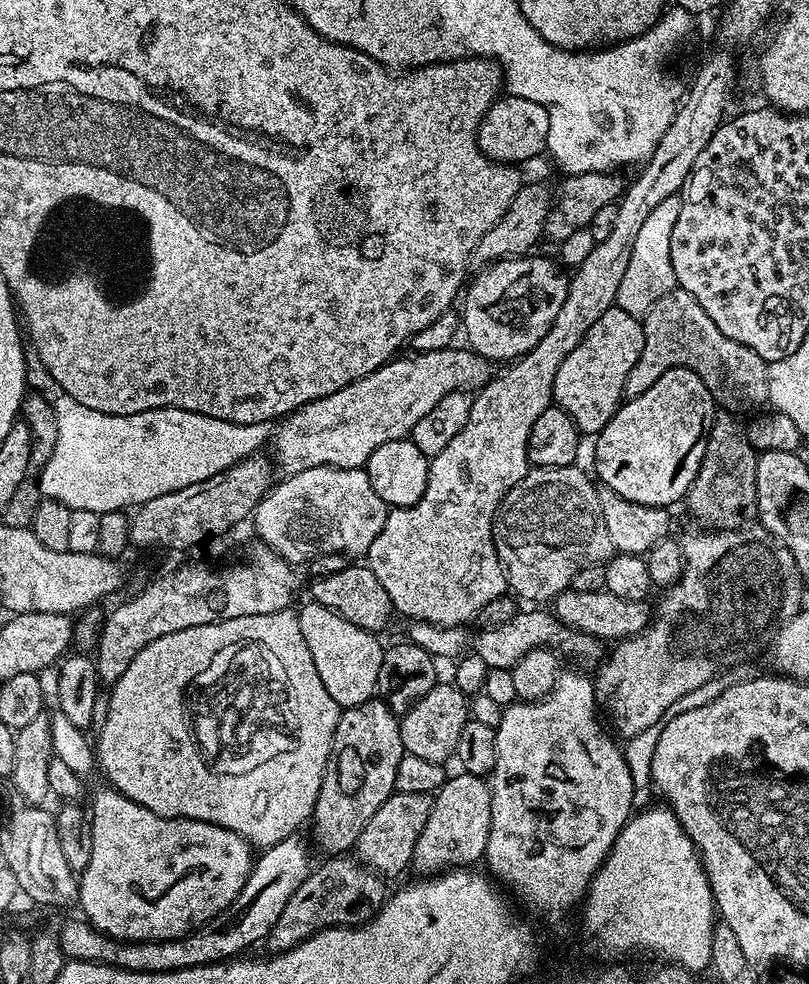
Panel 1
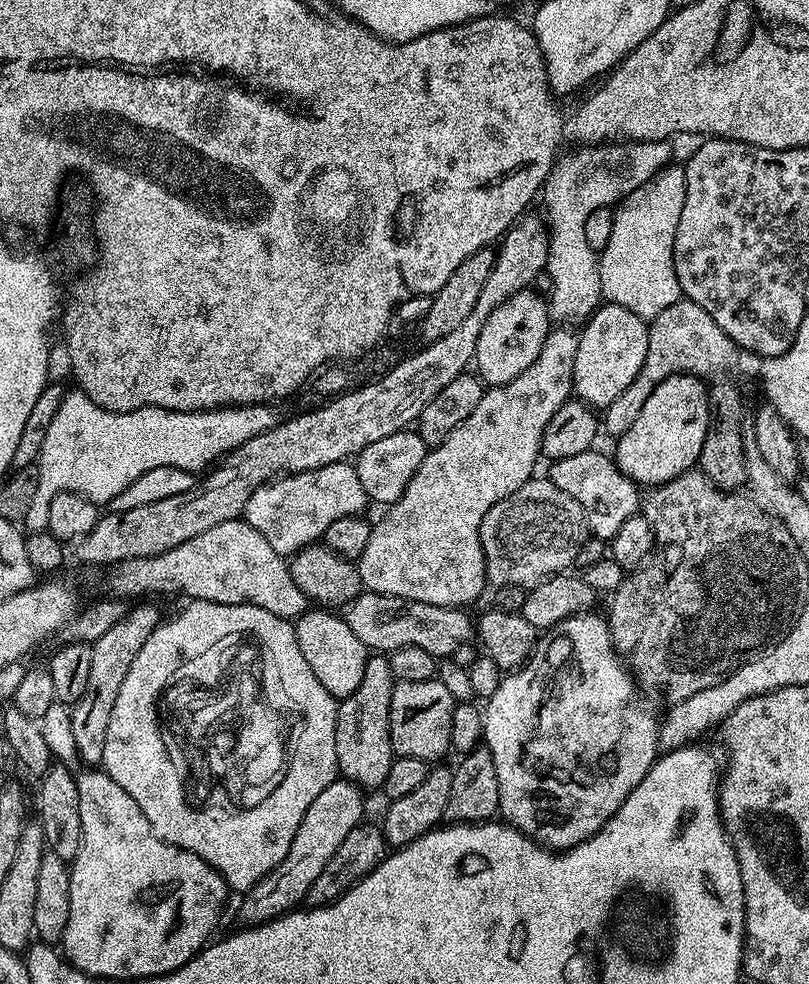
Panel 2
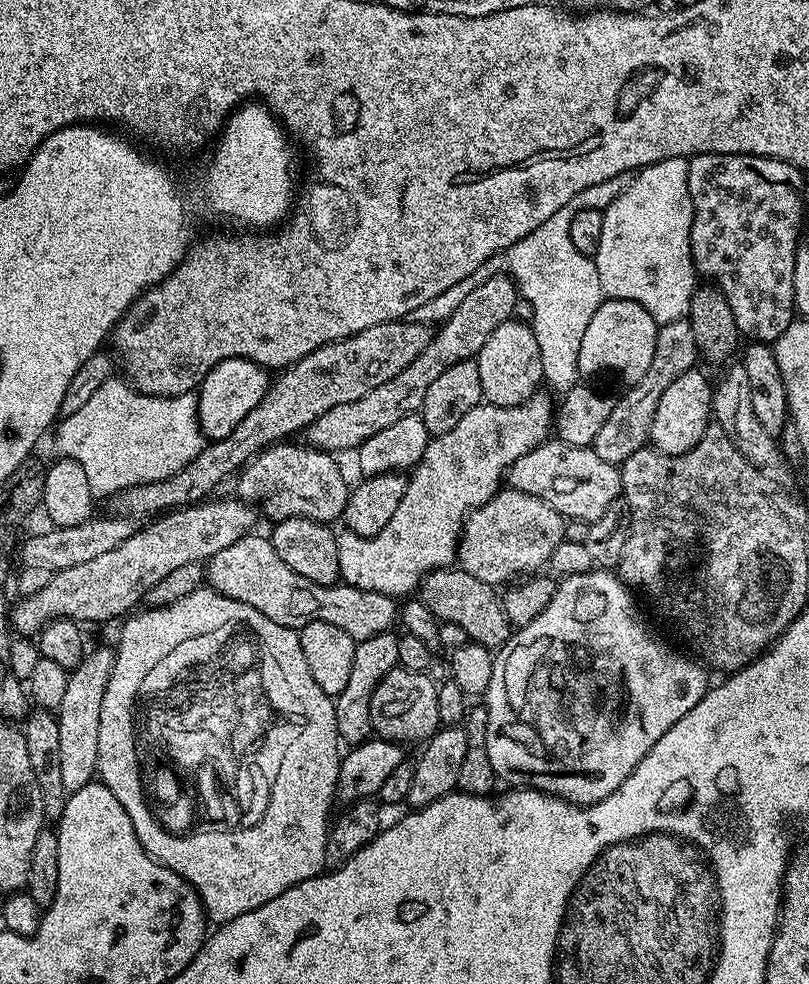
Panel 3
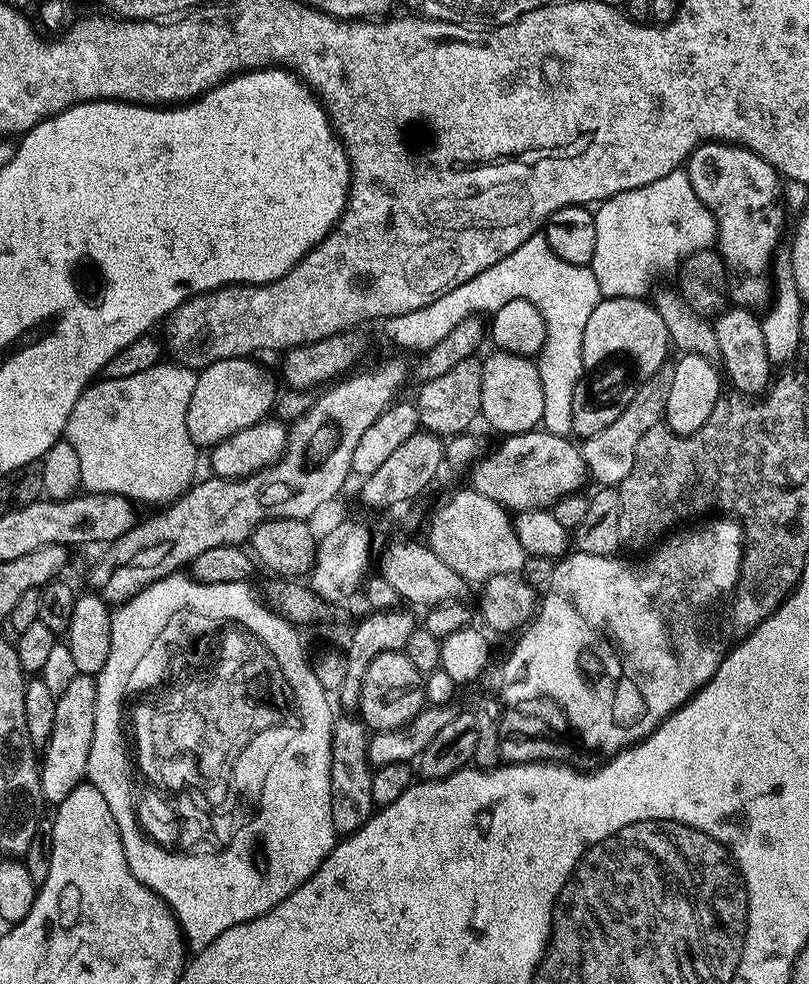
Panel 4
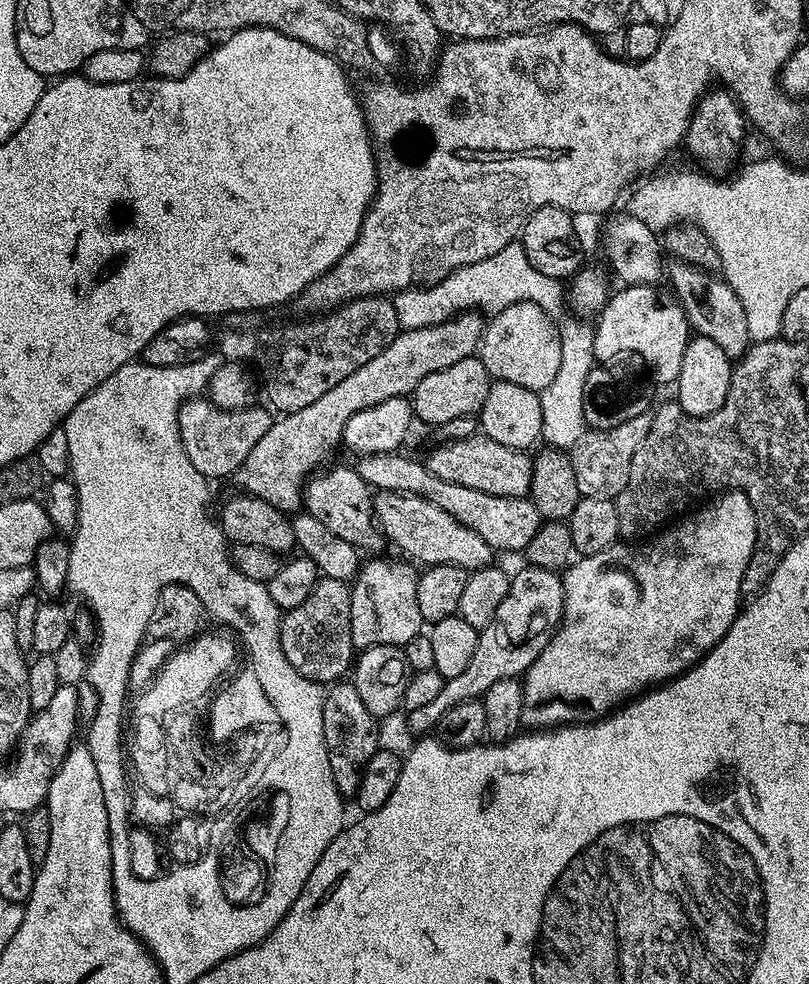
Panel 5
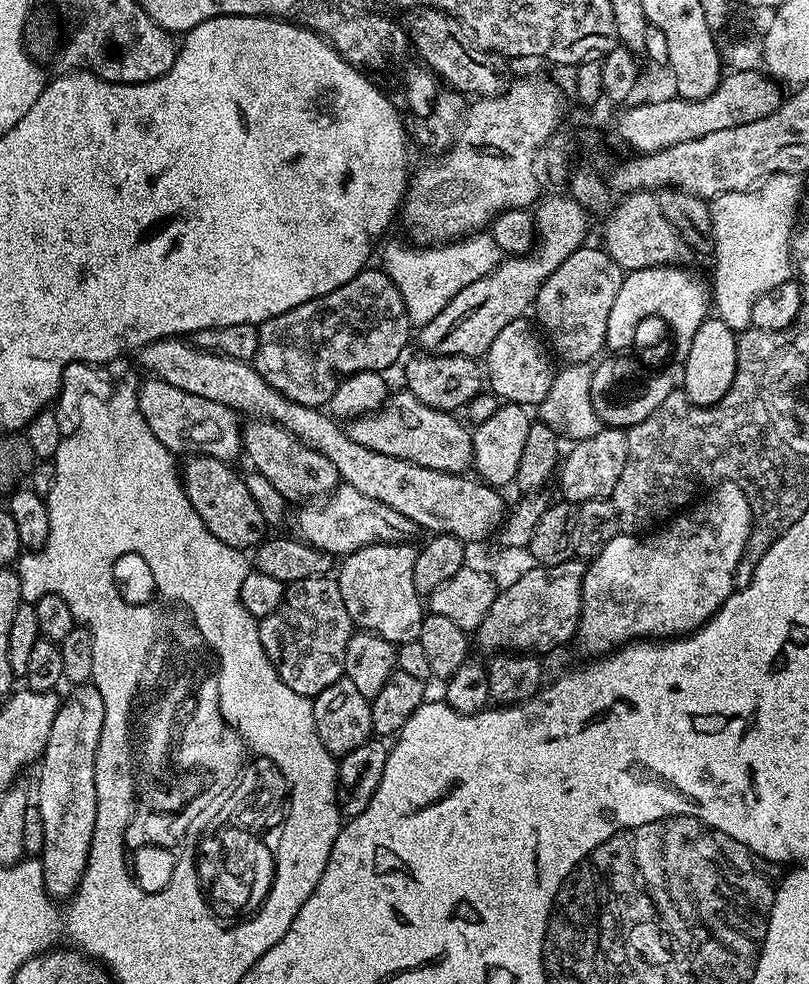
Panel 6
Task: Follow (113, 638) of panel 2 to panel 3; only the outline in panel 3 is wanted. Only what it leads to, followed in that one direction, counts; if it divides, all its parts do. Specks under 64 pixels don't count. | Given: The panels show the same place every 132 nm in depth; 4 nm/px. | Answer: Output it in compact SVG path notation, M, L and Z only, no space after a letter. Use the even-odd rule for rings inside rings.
M111 647L96 648L85 655L83 662L71 669L66 682L66 695L58 709L58 734L62 749L62 786L65 793L82 790L82 786L93 783L98 773L98 722L102 718L102 698L110 674L114 670L116 653Z

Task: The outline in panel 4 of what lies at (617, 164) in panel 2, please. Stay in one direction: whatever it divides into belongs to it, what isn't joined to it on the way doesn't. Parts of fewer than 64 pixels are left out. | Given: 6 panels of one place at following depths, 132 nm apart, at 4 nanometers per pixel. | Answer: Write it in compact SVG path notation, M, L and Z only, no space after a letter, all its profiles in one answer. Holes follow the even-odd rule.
M543 234L531 236L525 244L518 246L518 250L514 250L514 254L506 254L506 258L502 258L502 262L494 262L494 266L482 270L482 274L474 274L474 278L470 278L470 282L462 282L462 286L442 294L442 298L434 298L434 302L430 302L418 310L387 317L383 321L382 327L384 327L390 343L405 348L405 350L400 350L405 353L414 351L415 354L424 354L428 349L438 346L438 342L442 342L442 338L446 338L446 334L450 334L450 330L454 330L454 326L458 326L466 318L485 314L484 312L493 314L500 307L505 306L506 302L514 299L525 299L532 302L545 319L545 344L538 355L538 367L542 378L542 428L543 431L550 434L568 436L572 430L574 390L582 383L585 379L584 375L586 375L582 362L582 334L586 331L586 322L590 318L590 314L594 314L594 306L600 304L602 297L598 278L594 278L591 267L571 264L558 258L558 254L554 254L554 250L550 250Z

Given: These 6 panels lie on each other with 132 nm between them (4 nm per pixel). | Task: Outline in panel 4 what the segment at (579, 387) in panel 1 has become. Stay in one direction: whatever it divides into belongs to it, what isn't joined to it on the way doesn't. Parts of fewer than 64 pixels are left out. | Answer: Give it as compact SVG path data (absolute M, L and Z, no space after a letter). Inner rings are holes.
M610 296L601 299L600 304L594 306L594 314L590 314L586 331L582 334L582 362L588 370L598 367L607 356L612 356L615 352L625 352L626 355L632 356L637 370L642 374L641 377L647 378L658 374L661 368L669 363L668 348L670 349L670 341L666 322L662 322L662 314L658 314L658 310L647 299L634 296Z

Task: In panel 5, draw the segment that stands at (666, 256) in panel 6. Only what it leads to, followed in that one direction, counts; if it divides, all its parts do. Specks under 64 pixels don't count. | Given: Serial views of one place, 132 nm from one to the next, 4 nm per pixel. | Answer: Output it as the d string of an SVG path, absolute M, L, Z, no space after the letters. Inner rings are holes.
M673 259L666 268L666 278L672 282L671 291L688 319L691 331L697 336L705 336L725 352L732 361L739 361L753 343L750 330L746 330L746 310L744 301L719 275L685 264L683 260Z

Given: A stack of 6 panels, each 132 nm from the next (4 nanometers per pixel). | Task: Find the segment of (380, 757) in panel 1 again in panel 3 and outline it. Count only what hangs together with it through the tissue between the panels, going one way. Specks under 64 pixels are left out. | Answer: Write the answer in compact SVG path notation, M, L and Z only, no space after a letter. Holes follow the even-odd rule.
M395 631L383 632L377 636L371 636L365 640L359 641L354 650L353 665L350 669L350 678L347 679L346 686L342 692L338 693L334 698L336 706L336 733L340 735L341 741L345 745L355 746L361 744L363 740L369 739L373 735L372 723L370 722L370 698L374 694L374 690L378 686L378 682L382 682L382 678L386 678L386 674L400 663L398 658L398 642L400 636Z

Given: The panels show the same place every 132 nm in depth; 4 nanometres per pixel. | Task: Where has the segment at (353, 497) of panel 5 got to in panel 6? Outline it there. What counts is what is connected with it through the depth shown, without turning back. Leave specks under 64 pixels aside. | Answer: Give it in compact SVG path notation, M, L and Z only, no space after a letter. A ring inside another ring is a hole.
M252 418L243 425L244 447L243 455L248 455L248 460L255 471L268 478L274 490L278 490L288 502L300 502L305 498L319 498L333 492L338 486L338 477L334 470L334 462L318 450L308 448L290 430L272 424L268 420Z

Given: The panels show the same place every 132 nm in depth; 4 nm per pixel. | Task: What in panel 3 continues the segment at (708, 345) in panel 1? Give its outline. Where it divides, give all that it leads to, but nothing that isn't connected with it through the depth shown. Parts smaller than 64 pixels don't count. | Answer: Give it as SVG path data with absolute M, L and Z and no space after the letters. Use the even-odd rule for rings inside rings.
M687 319L675 320L669 324L657 327L656 341L654 342L654 359L651 360L646 374L638 378L638 382L627 385L623 389L624 397L617 399L610 410L610 418L598 430L598 438L594 438L591 448L596 451L598 458L617 466L626 462L634 450L645 447L650 440L650 429L654 422L654 410L658 398L683 372L693 371L695 360L698 360L696 339Z

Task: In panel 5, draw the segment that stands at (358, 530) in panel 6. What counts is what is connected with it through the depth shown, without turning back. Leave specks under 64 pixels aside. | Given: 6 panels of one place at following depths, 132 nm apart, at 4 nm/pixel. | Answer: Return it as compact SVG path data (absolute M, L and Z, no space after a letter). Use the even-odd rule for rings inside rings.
M380 492L374 500L374 516L383 539L397 544L405 552L405 557L421 560L421 565L453 564L475 570L493 563L494 549L474 529L446 514L442 506L426 502L426 498L418 498L409 492Z

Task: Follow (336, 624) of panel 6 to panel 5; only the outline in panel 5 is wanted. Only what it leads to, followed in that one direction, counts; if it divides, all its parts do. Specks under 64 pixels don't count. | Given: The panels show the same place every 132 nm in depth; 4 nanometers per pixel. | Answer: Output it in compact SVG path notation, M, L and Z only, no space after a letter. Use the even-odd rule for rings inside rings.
M334 578L317 579L310 594L298 606L287 609L280 621L280 641L286 662L306 678L321 686L339 681L344 671L354 664L350 602L352 590L347 583Z

